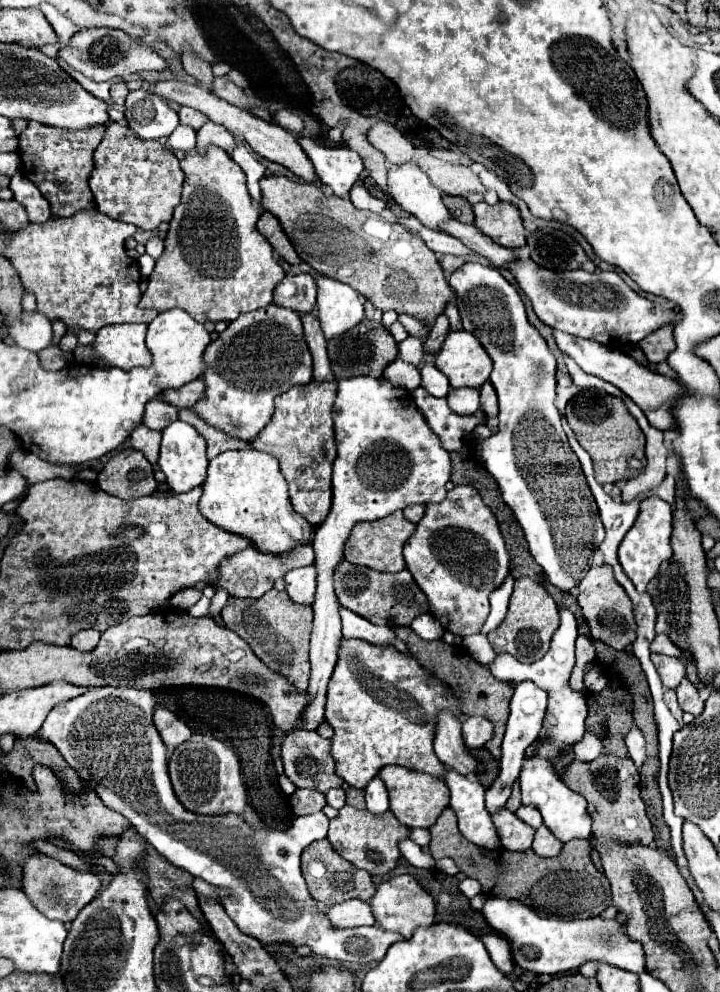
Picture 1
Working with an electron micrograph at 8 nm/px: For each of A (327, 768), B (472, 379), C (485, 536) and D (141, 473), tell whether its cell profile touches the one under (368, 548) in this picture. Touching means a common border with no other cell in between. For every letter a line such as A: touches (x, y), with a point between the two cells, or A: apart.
A: apart
B: apart
C: touches (404, 544)
D: apart

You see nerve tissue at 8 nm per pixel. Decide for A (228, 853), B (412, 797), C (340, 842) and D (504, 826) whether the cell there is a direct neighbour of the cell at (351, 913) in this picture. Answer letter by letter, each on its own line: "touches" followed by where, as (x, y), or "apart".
A: touches (347, 927)
B: apart
C: apart
D: apart

